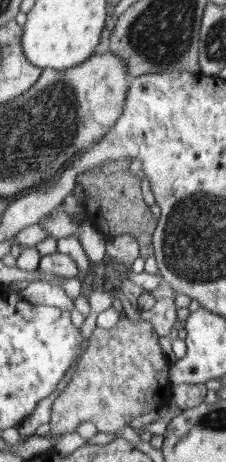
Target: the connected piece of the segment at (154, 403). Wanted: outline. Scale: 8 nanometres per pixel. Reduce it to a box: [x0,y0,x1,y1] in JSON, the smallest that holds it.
[50,316,172,437]

